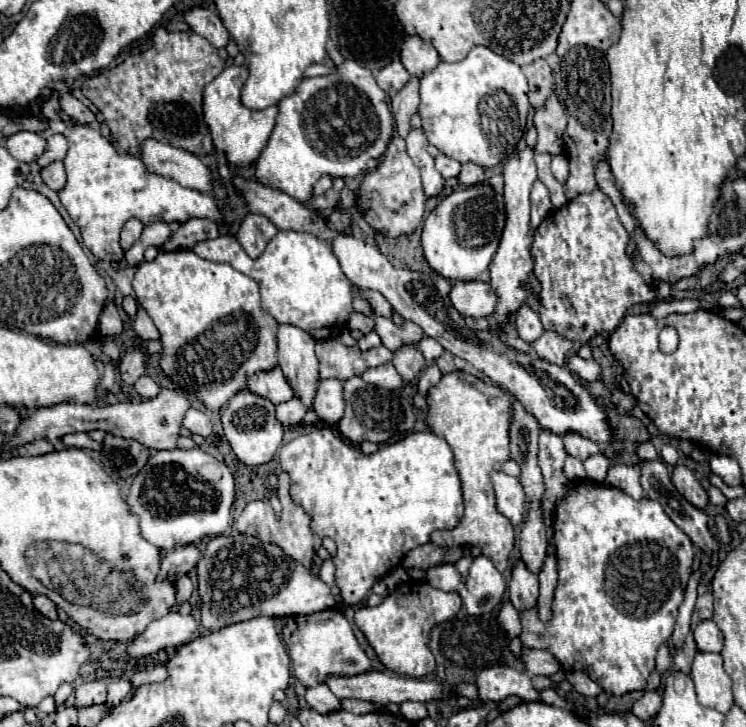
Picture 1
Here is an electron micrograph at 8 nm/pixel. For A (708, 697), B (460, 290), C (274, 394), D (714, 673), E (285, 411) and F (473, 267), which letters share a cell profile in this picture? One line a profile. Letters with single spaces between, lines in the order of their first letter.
A D
B
C
E
F

